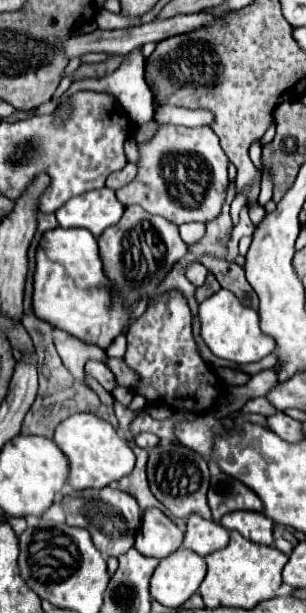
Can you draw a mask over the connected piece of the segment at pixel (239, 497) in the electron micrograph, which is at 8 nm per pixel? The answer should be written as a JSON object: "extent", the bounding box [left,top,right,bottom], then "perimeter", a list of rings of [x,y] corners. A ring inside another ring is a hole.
{"extent":[208,473,262,521],"perimeter":[[[220,473],[210,479],[210,489],[208,489],[208,505],[212,509],[214,521],[220,521],[222,515],[232,513],[232,511],[262,511],[262,501],[260,497],[248,489],[242,481],[228,477],[226,473]]]}

